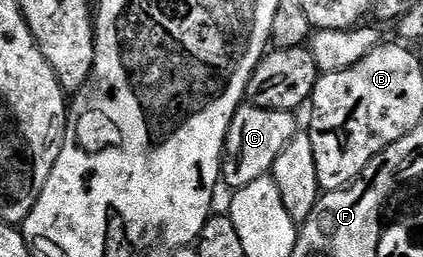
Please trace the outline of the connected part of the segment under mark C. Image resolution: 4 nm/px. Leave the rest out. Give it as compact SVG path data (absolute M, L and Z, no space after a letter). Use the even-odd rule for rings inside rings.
M243 104L234 114L230 131L226 133L226 148L222 155L221 181L230 188L247 186L252 180L267 177L276 164L276 156L284 152L300 126L289 110L269 110L259 106Z

